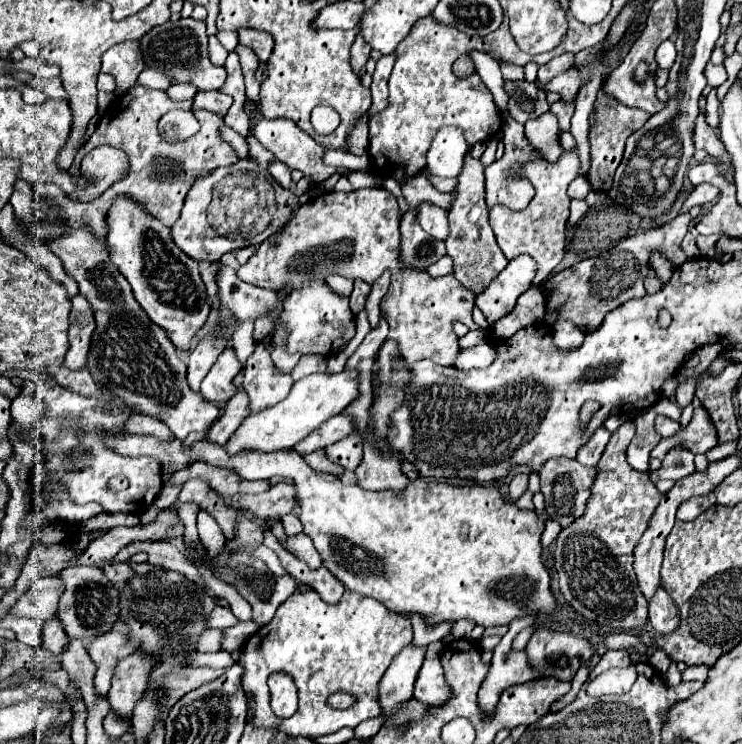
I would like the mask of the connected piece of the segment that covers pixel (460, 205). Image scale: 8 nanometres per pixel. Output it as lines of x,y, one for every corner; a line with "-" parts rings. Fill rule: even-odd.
467,155
467,163
463,165
459,177
457,177
457,185
455,185
455,199
451,201
449,207
449,235
447,235
447,253
453,259
455,265
455,277
461,285
465,285
467,289
471,289
475,295
481,293
493,277
499,275
499,271
505,269
505,265
509,263
505,259
505,255
501,253
501,249
495,243
495,235
489,227
487,215
489,209
485,205
485,177
483,177
483,165
479,159
473,159

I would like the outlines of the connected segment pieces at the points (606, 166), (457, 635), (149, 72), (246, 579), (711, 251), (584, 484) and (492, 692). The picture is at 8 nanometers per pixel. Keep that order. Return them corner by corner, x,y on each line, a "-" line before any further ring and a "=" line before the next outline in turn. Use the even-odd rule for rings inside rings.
599,91
597,97
597,123
595,129
591,129
589,133
589,143
591,143
591,165
587,171
587,181
591,183
591,187
595,191
609,191
613,185
613,173
623,157
623,149
625,149
625,141
631,133
635,133
637,129
641,129
645,125
645,121
649,119
649,115
641,109
631,109
625,105
619,105
617,101
613,101
611,97
605,97
603,91
=
462,619
461,621
457,621
452,627
451,634
454,636
455,640
460,639
471,639
471,632
475,627
475,623
473,621
469,621
467,619
=
145,69
143,73
139,73
137,77
137,85
143,85
143,87
151,87
151,89
167,89
171,83
169,83
169,77
165,77
163,73
159,73
157,69
=
237,519
237,523
235,523
235,535
225,541
223,549
221,549
215,557
209,557
209,551
207,551
207,547
205,547
203,543
197,545
197,549
203,553
203,557
195,563
195,567
205,565
215,577
219,577
221,581
233,585
235,591
237,591
243,599
247,599
247,601
251,603
251,607
253,607
253,619
255,619
255,623
257,623
259,627
263,627
265,623
269,623
271,617
275,615
275,609
277,609
291,593
295,593
295,589
297,589
297,581
295,581
293,577
289,577
289,575
277,577
277,575
273,575
273,573
269,571
269,567
267,567
261,559
253,557
253,551
263,543
263,527
269,527
267,521
263,521
261,527
259,527
259,523
255,523
255,521
=
719,233
719,235
699,235
696,238
696,244
701,252
701,255
708,258
714,259
715,255
715,243
721,238
723,235
=
559,457
559,459
551,459
551,461
543,463
539,477
541,477
541,493
545,495
545,511
551,519
559,521
561,527
571,525
571,521
579,519
579,515
583,515
595,471
597,471
595,467
583,467
575,459
567,459
567,457
=
523,617
509,625
509,631
503,635
501,643
493,649
493,661
489,667
489,673
479,689
479,709
483,715
493,715
495,705
499,703
499,697
503,689
525,683
529,679
537,679
539,673
535,673
525,657
525,651
511,651
511,643
517,635
517,631
523,631
525,627
531,627
535,619

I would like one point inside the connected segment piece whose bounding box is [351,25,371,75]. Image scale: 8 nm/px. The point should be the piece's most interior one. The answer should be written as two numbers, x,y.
360,51

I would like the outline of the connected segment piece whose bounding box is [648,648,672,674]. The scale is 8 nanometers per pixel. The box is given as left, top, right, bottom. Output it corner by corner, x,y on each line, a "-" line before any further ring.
656,648
650,656
648,662
650,665
655,667
656,671
663,674
667,671
667,668
671,664
672,660
663,650

